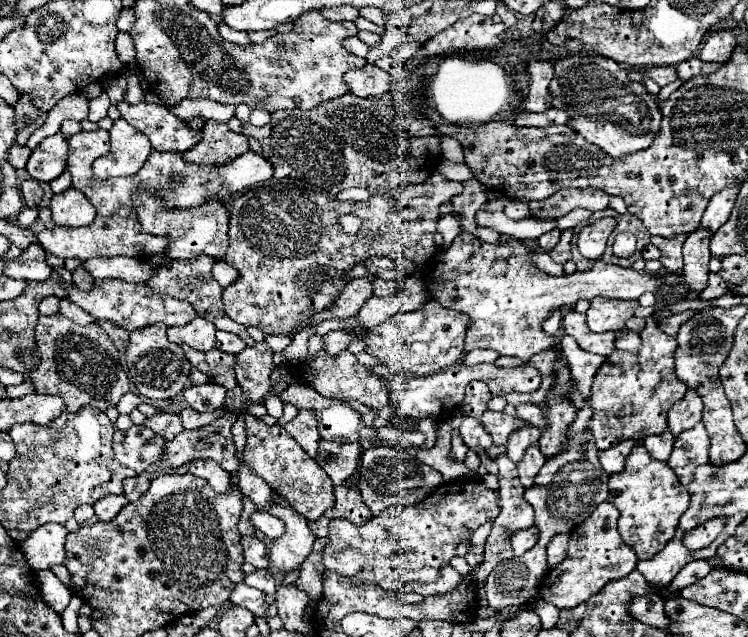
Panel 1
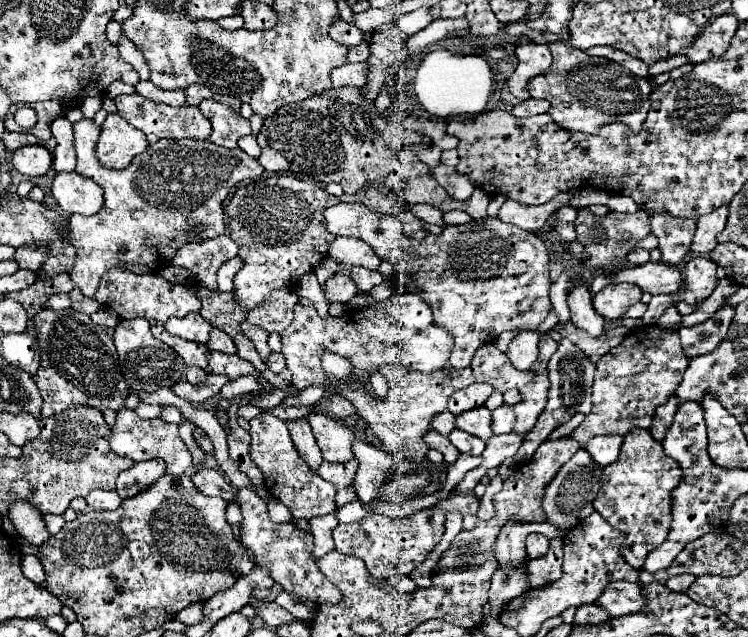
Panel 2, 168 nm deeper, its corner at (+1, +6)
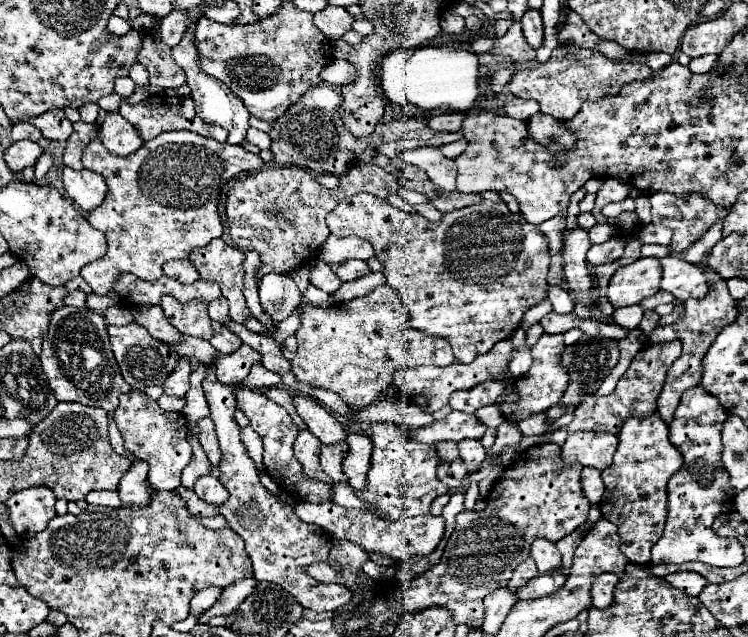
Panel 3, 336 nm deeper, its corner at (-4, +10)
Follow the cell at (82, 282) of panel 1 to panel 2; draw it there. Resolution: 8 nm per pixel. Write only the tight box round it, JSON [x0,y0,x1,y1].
[63,120,265,296]

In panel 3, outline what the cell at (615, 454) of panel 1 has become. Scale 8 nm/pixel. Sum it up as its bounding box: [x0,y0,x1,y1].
[560,432,618,470]

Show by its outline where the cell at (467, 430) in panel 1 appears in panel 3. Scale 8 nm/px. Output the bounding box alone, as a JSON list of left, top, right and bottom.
[458,440,486,472]

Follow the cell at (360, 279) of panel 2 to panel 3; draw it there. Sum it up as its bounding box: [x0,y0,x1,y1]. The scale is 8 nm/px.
[336,260,368,282]

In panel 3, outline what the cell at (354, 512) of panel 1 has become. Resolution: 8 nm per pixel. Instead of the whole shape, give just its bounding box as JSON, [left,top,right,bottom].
[320,442,348,482]

